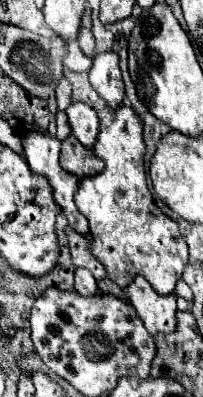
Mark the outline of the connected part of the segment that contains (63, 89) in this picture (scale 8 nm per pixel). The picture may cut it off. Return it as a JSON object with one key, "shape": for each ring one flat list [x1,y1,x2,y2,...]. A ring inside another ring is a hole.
{"shape":[[67,78,59,80,59,84,55,88,55,96,57,96,59,110,65,110,71,104,71,84,67,82]]}

